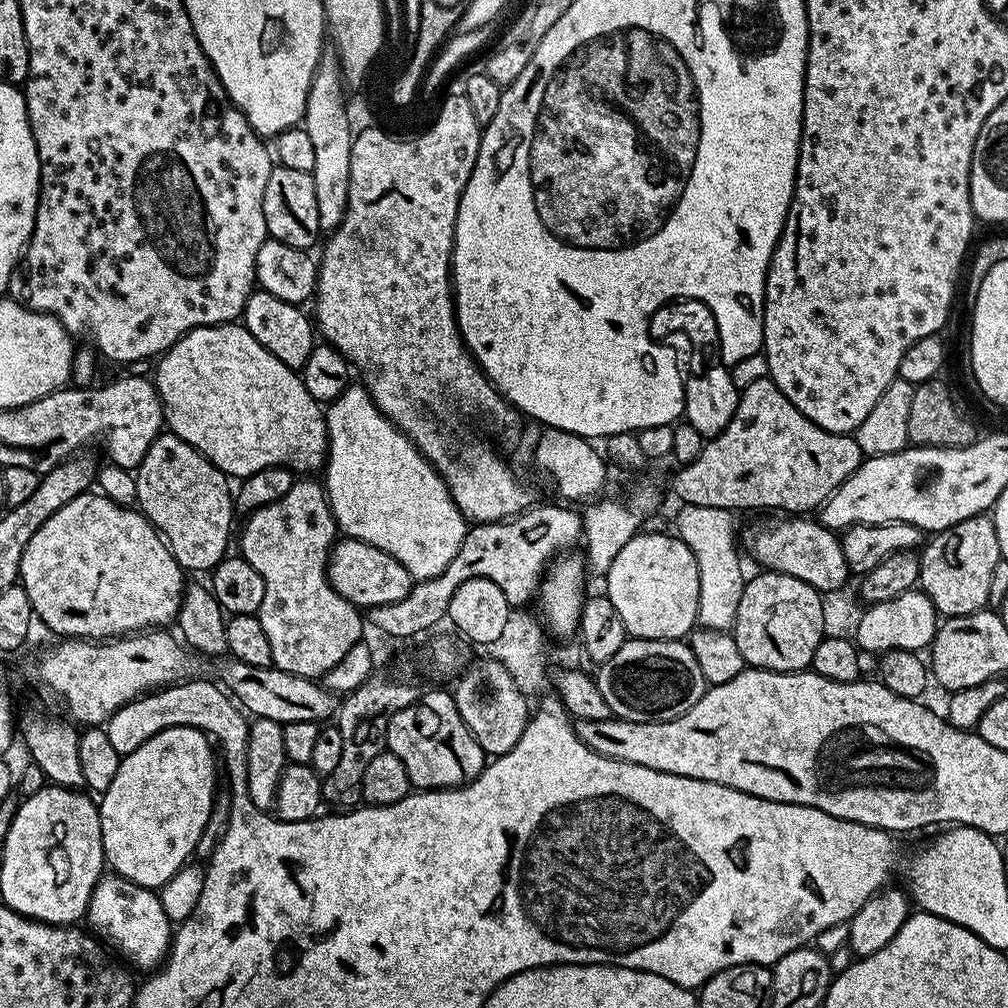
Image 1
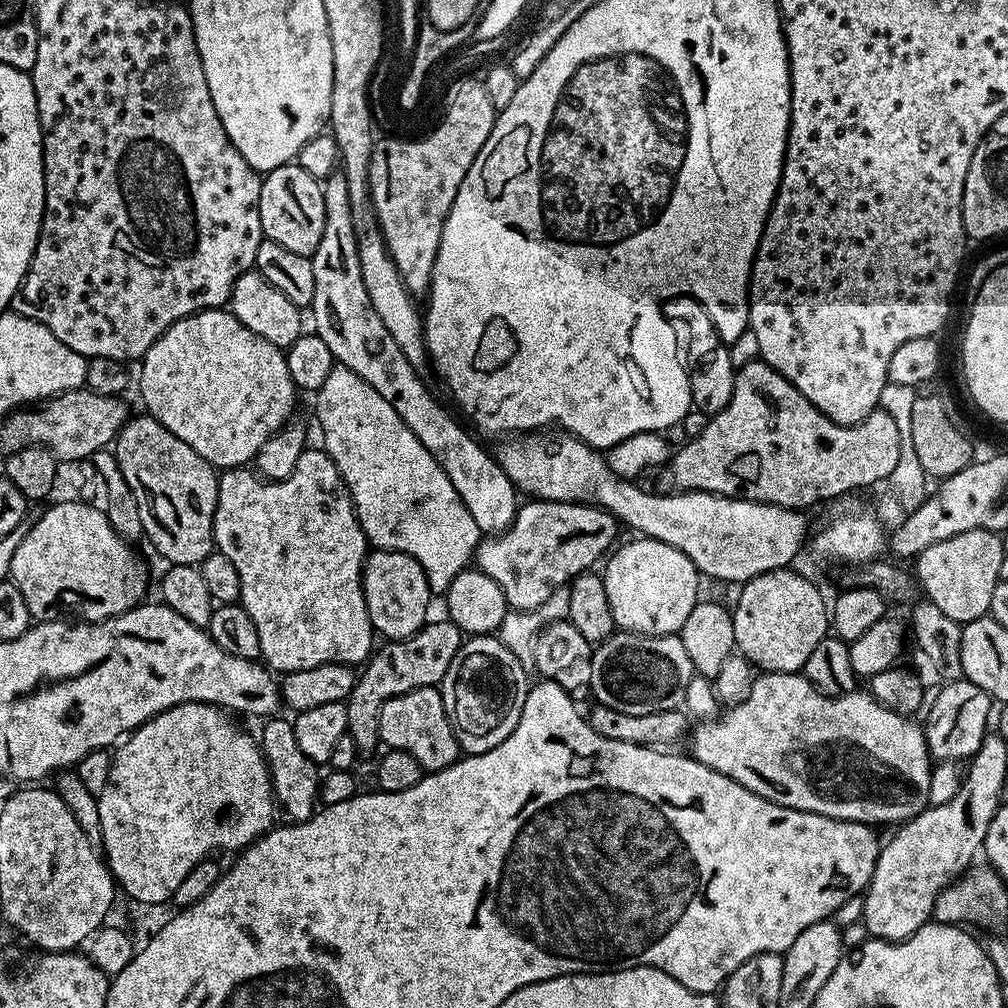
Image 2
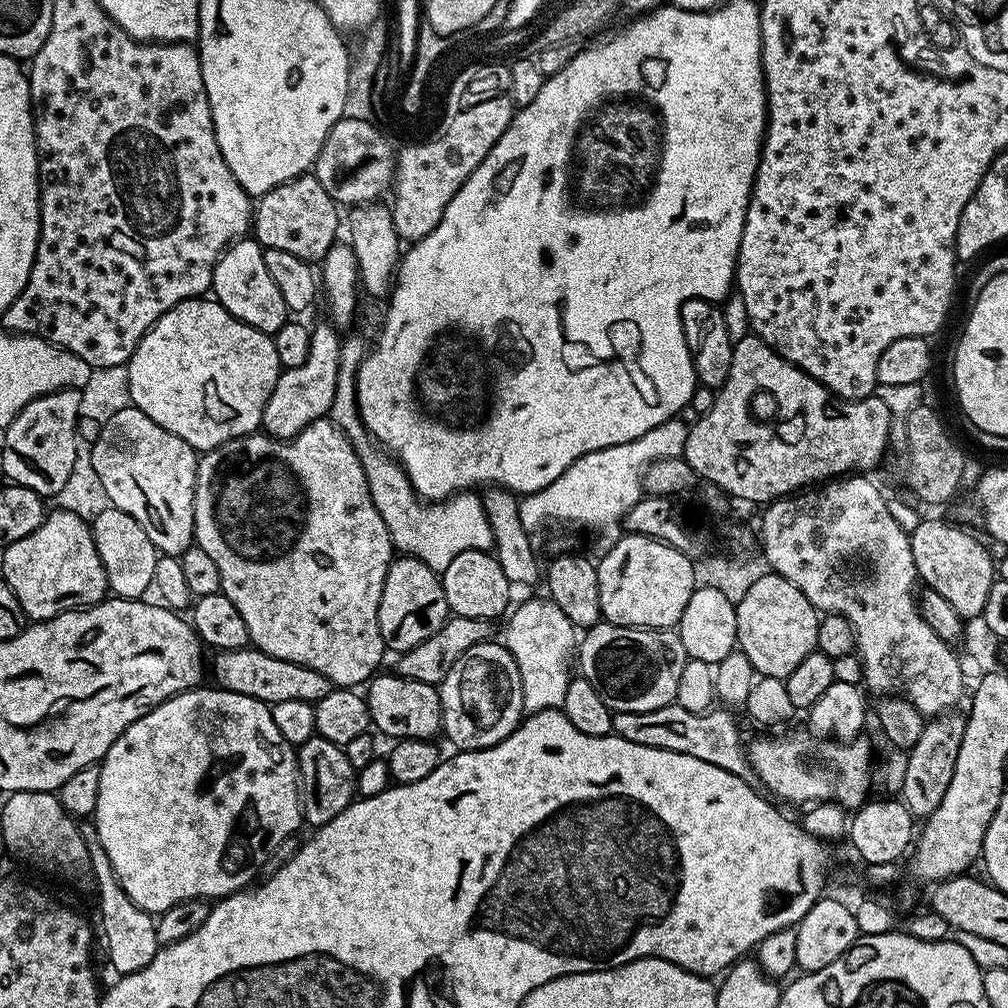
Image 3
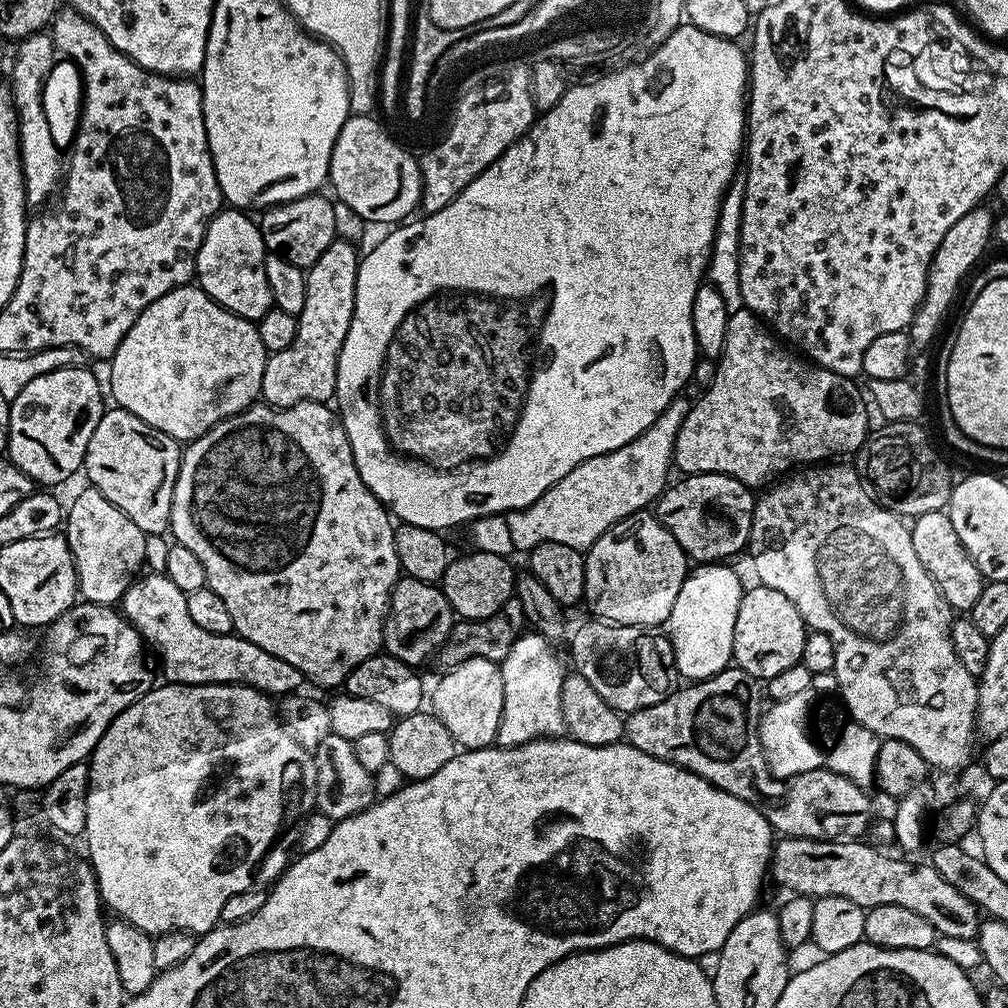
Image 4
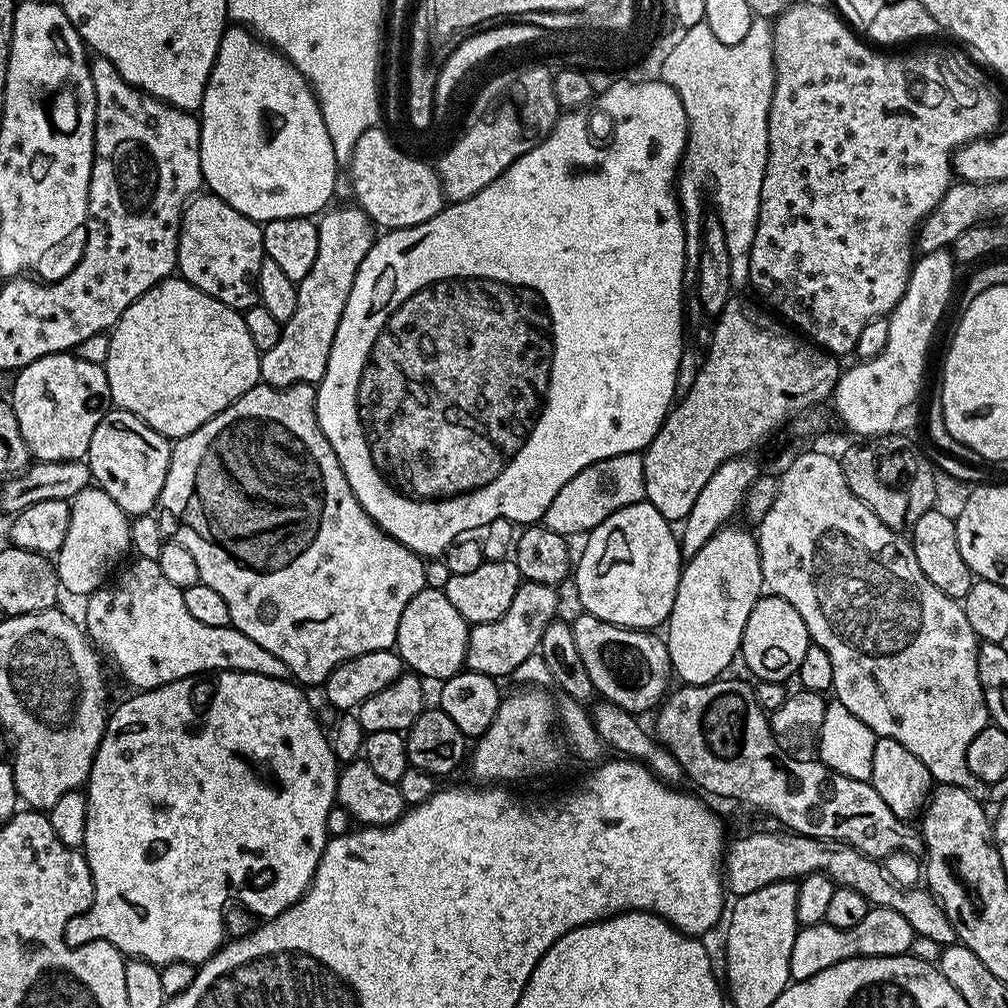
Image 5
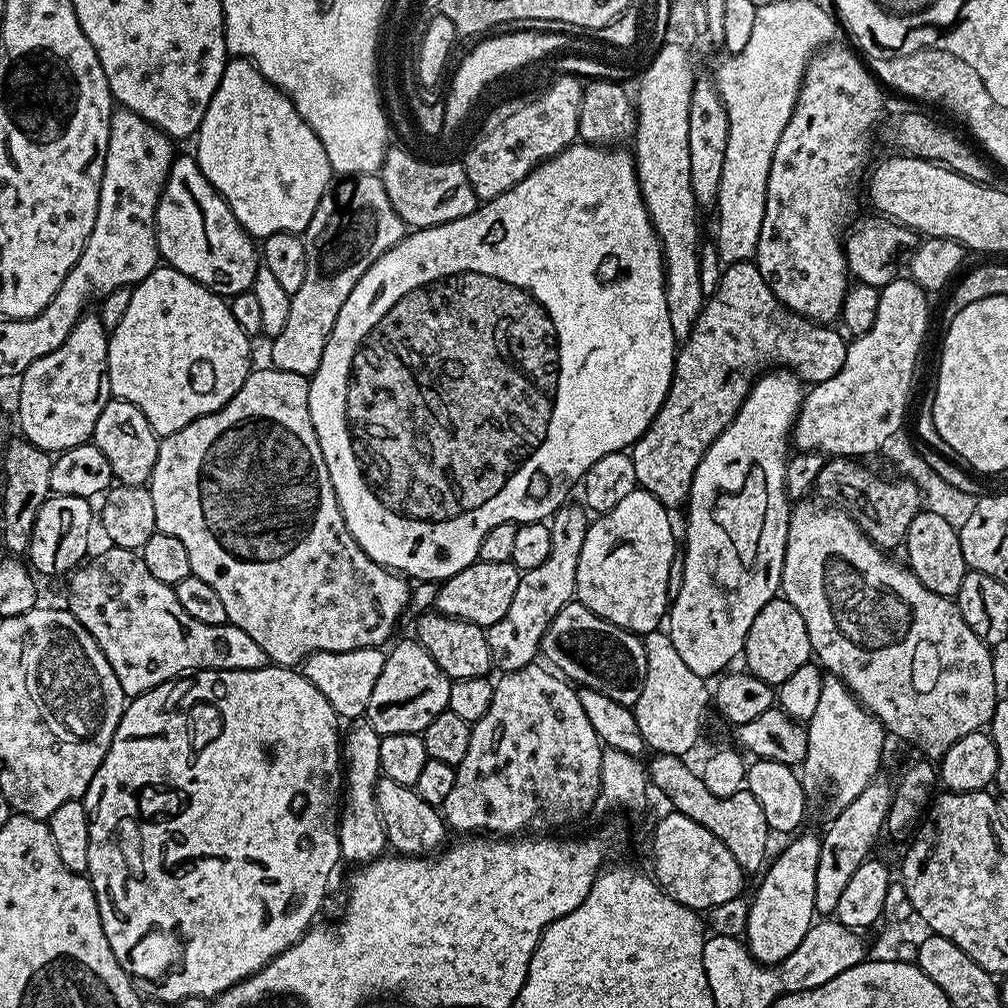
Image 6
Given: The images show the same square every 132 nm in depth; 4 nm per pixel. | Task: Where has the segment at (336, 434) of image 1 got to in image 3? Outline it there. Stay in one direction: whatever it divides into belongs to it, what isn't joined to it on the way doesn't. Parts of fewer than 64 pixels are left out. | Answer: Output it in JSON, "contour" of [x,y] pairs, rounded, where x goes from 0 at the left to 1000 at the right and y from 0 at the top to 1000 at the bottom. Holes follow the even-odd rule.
{"contour":[[[344,330],[338,336],[335,378],[332,379],[332,393],[331,399],[328,400],[328,407],[325,412],[326,416],[340,427],[341,433],[348,438],[349,444],[357,456],[357,460],[360,462],[368,496],[371,498],[375,510],[379,512],[379,518],[383,518],[383,526],[387,526],[390,545],[394,549],[410,552],[419,558],[423,558],[423,562],[427,562],[427,565],[431,565],[434,569],[438,569],[442,565],[442,562],[446,562],[446,558],[450,558],[450,554],[454,554],[454,550],[458,550],[462,546],[483,548],[489,543],[488,527],[486,526],[486,518],[482,514],[480,497],[468,486],[453,488],[451,492],[445,492],[442,496],[434,496],[432,498],[418,496],[409,484],[408,478],[405,477],[405,471],[402,470],[400,464],[370,438],[361,421],[358,419],[357,406],[354,403],[353,393],[354,368],[357,366],[357,359],[364,352],[365,342],[363,343],[363,337],[359,332],[351,330]]]}

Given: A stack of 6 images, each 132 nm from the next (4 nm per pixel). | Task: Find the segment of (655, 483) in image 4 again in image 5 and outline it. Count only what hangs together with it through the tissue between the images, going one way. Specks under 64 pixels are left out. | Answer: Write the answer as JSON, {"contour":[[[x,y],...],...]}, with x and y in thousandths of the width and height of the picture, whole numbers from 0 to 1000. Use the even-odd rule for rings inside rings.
{"contour":[[[622,448],[607,452],[604,456],[594,456],[584,464],[578,464],[554,490],[542,506],[539,523],[550,526],[550,530],[568,534],[576,528],[582,530],[605,514],[614,504],[633,500],[639,496],[639,454],[634,448]]]}

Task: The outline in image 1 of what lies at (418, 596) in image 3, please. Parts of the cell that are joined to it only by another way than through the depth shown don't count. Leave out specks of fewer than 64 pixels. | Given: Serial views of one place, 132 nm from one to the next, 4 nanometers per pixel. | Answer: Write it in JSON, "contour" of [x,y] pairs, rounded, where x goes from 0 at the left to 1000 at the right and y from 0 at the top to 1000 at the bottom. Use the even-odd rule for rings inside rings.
{"contour":[[[346,534],[334,535],[329,541],[329,551],[325,557],[325,575],[339,593],[343,593],[358,605],[383,601],[387,597],[399,597],[403,589],[407,589],[411,578],[409,571],[395,558],[395,554],[387,554],[373,542],[361,537]]]}

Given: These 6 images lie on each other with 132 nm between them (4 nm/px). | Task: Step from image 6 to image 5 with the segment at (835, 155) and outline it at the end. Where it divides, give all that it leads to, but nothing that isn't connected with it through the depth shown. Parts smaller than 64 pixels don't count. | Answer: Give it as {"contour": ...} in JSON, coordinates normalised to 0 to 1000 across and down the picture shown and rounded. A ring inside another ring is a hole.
{"contour":[[[794,2],[786,3],[777,14],[769,17],[766,24],[766,61],[770,80],[762,114],[762,164],[756,181],[756,200],[752,224],[748,228],[748,244],[744,248],[742,273],[745,289],[750,289],[755,294],[753,297],[771,314],[777,315],[787,326],[797,330],[805,340],[833,355],[837,355],[840,349],[848,350],[855,323],[859,323],[865,317],[878,316],[885,311],[887,304],[891,304],[905,271],[909,228],[933,203],[935,196],[946,182],[944,154],[948,148],[964,139],[975,139],[993,126],[992,95],[980,84],[981,72],[971,63],[968,64],[959,56],[959,51],[956,53],[948,48],[932,48],[931,45],[925,44],[922,48],[909,48],[906,52],[889,50],[884,56],[881,53],[884,51],[866,46],[860,39],[850,35],[843,24],[842,28],[840,22],[835,17],[828,16],[823,9],[816,8],[813,4]]]}

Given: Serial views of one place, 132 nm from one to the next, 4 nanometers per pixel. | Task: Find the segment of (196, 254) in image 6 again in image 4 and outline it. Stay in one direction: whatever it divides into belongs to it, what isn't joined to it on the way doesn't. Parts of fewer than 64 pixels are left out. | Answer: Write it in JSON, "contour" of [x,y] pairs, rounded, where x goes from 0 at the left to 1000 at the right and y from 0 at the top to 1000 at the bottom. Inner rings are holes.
{"contour":[[[226,204],[208,219],[194,253],[193,277],[212,300],[240,315],[257,319],[264,311],[270,309],[272,303],[268,280],[264,280],[262,237],[257,221],[246,214],[249,213],[245,209]]]}

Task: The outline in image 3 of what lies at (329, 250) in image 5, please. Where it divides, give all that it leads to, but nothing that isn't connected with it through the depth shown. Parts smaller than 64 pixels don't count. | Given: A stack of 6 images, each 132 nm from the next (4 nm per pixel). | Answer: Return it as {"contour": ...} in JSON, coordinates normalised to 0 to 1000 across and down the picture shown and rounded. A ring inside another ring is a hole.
{"contour":[[[322,319],[313,326],[309,326],[306,354],[299,362],[283,364],[279,368],[264,399],[264,407],[260,411],[260,425],[265,432],[274,437],[290,437],[300,431],[304,423],[326,412],[328,400],[331,399],[332,379],[335,378],[338,336],[338,330],[328,320]]]}

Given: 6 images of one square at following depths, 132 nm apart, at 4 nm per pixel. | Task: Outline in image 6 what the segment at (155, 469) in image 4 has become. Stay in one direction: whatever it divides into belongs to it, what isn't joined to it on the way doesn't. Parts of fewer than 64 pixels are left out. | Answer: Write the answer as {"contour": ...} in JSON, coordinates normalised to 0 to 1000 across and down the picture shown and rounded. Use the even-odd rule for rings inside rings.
{"contour":[[[114,395],[108,397],[105,407],[97,411],[90,439],[95,440],[97,446],[101,446],[101,450],[105,450],[105,458],[109,458],[112,473],[119,480],[143,482],[150,477],[153,458],[157,454],[159,437],[155,428],[149,423],[149,419],[145,419],[141,407],[137,407],[137,403],[124,397]]]}

